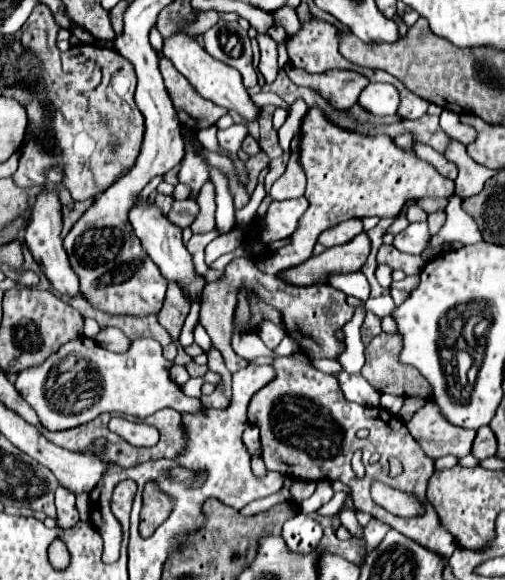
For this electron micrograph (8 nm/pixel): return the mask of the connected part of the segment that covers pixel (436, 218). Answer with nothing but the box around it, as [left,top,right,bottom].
[428,210,446,234]

